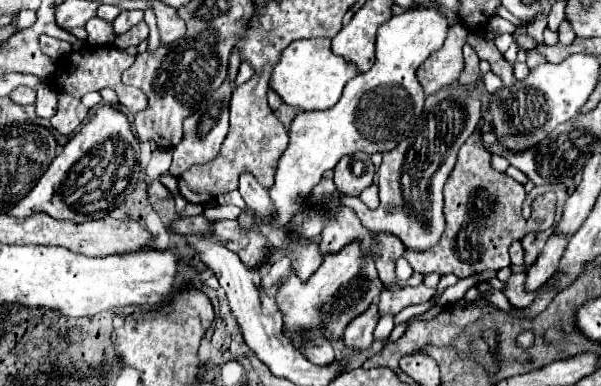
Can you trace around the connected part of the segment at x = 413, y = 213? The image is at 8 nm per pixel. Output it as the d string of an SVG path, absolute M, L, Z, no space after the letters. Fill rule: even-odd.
M457 84L439 90L435 96L427 96L421 120L417 128L395 150L383 154L383 164L377 172L381 204L377 210L369 210L359 198L341 198L343 206L357 212L361 224L371 232L389 232L397 236L405 248L425 252L439 244L445 232L443 216L443 186L457 162L461 144L473 134L481 118L481 102Z

